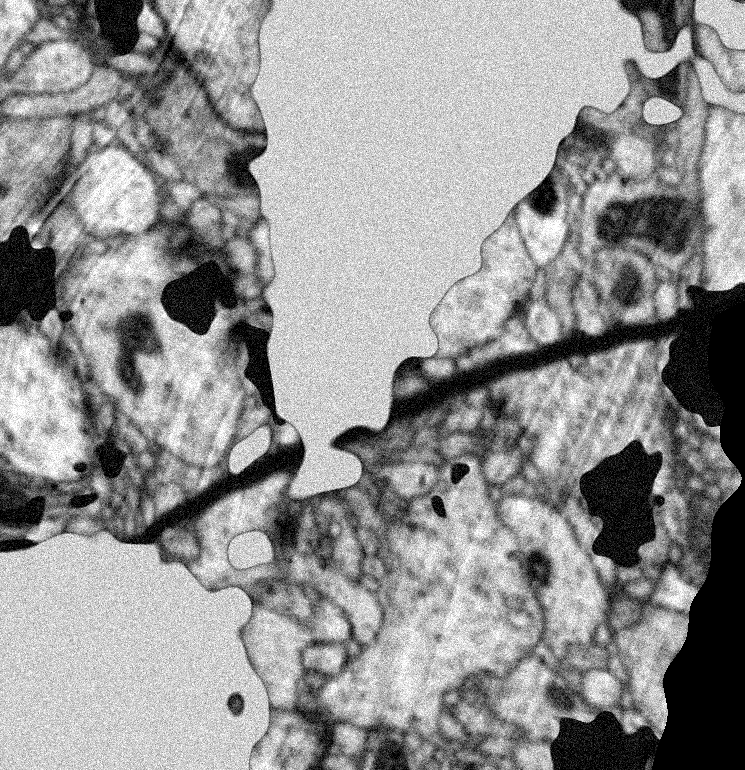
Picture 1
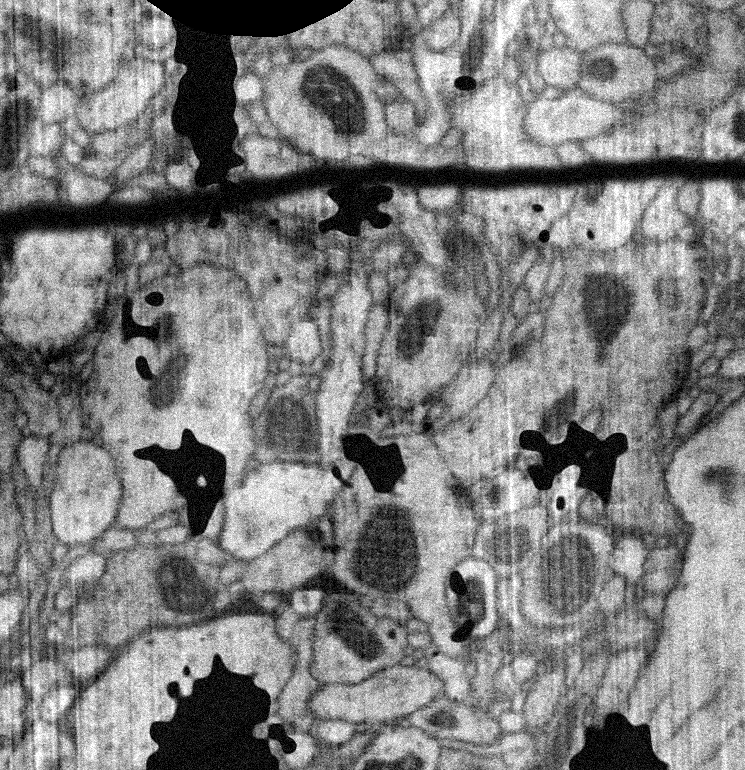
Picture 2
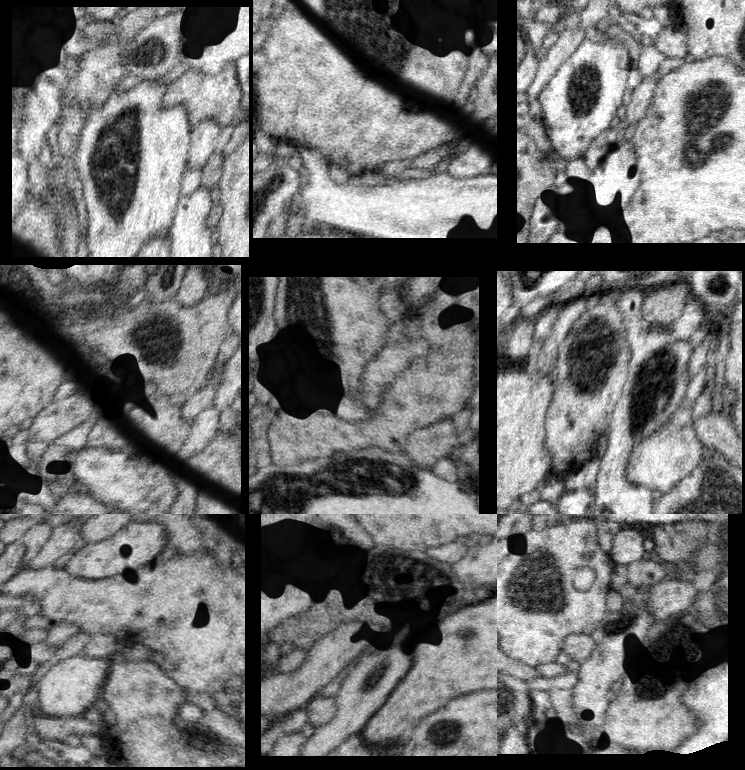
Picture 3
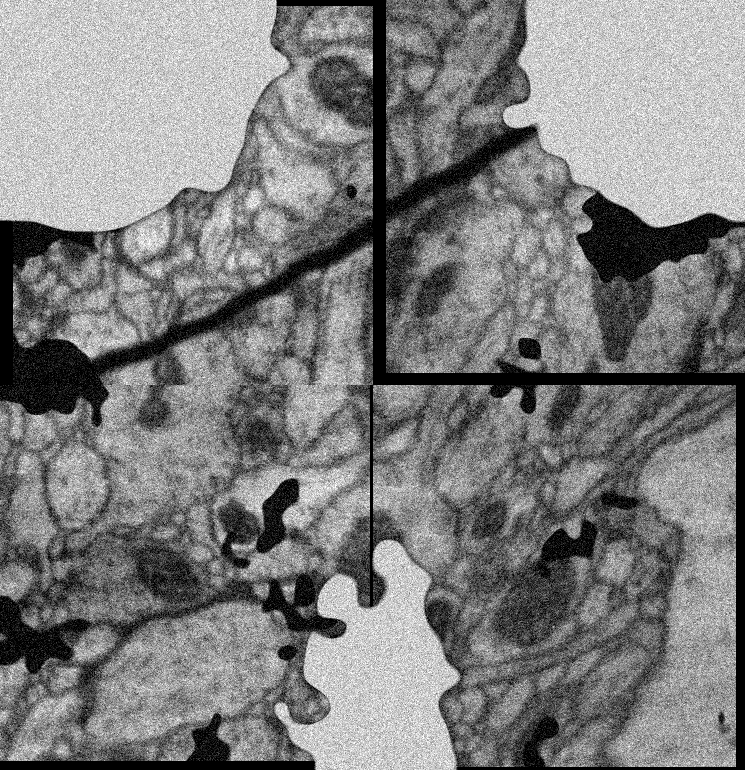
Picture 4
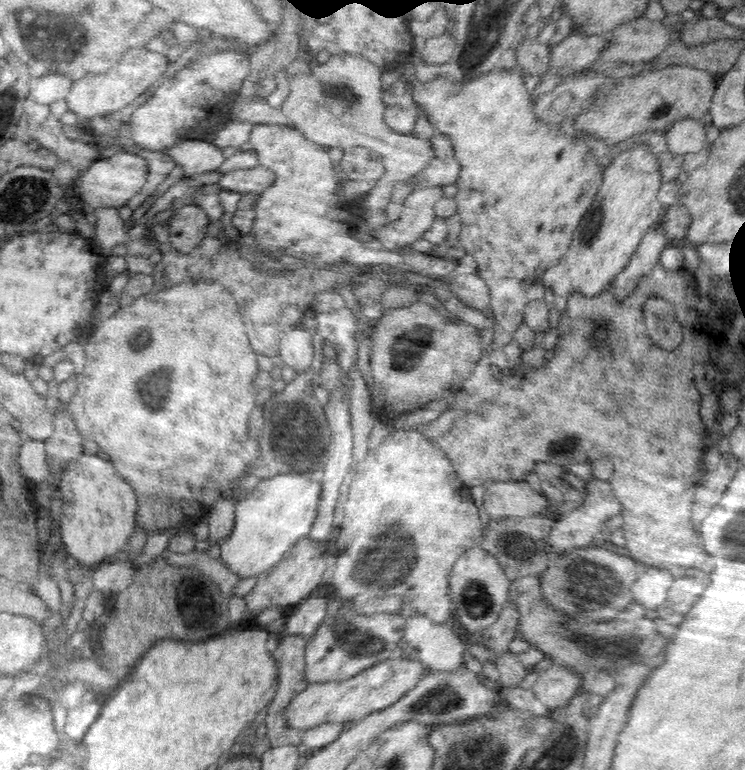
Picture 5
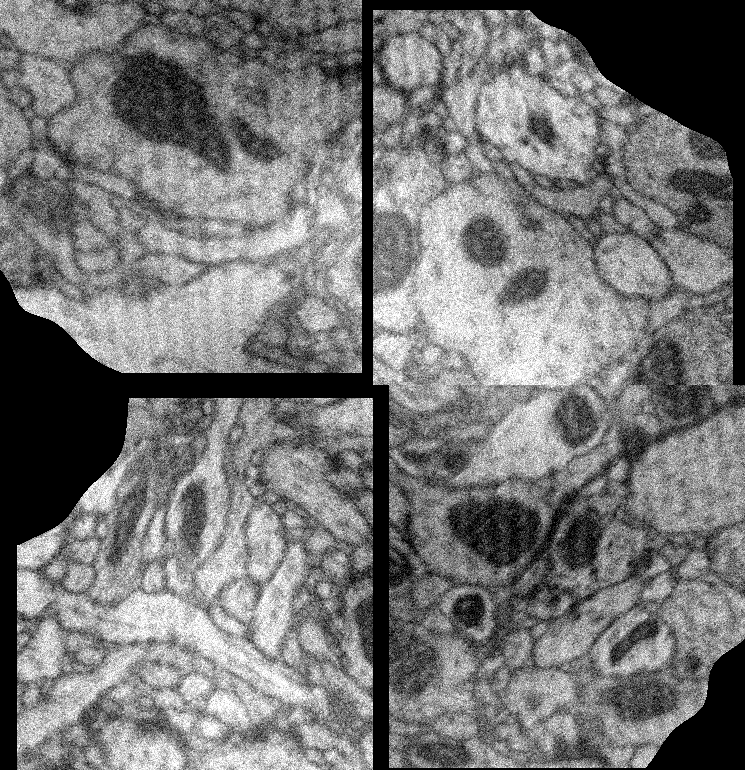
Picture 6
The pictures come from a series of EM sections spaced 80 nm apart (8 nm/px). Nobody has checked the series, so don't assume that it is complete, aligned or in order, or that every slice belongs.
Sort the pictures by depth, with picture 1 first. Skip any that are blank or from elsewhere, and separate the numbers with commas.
1, 5, 2, 4, 6, 3

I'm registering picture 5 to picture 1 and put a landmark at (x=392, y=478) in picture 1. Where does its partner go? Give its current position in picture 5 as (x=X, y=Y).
(x=455, y=284)

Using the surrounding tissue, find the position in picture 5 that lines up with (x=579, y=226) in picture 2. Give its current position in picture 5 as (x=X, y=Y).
(x=574, y=258)

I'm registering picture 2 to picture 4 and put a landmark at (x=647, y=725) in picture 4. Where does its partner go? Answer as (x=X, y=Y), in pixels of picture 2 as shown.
(x=653, y=715)

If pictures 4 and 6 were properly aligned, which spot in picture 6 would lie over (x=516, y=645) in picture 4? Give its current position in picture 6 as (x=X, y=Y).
(x=424, y=685)

